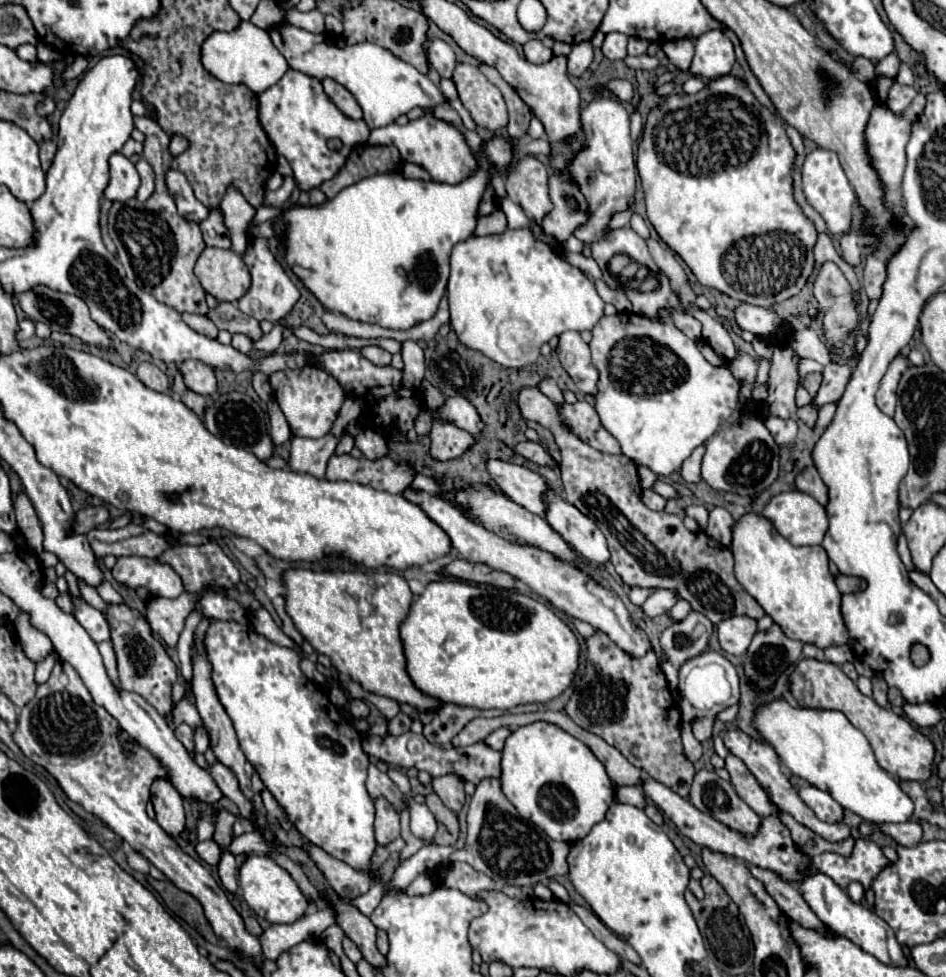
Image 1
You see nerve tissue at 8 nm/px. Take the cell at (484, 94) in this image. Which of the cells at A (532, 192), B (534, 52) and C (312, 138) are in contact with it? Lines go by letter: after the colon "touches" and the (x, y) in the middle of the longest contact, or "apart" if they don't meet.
A: apart
B: apart
C: apart

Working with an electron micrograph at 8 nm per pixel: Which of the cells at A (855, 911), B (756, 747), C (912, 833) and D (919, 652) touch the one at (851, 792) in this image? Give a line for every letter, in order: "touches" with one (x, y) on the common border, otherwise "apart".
A: apart
B: touches (777, 756)
C: touches (893, 822)
D: apart

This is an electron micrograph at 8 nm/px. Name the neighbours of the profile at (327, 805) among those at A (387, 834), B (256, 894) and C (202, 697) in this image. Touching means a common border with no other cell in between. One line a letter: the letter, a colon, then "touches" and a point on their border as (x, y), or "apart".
A: touches (373, 823)
B: apart
C: touches (224, 708)

